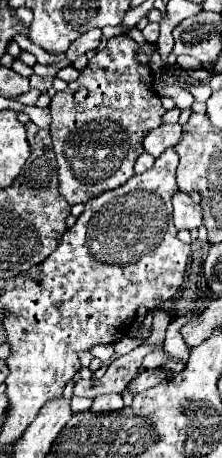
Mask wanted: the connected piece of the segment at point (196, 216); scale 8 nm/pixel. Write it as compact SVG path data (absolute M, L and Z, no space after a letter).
M177 191L173 195L173 223L177 229L189 229L189 231L203 225L201 205L197 205L183 191Z

